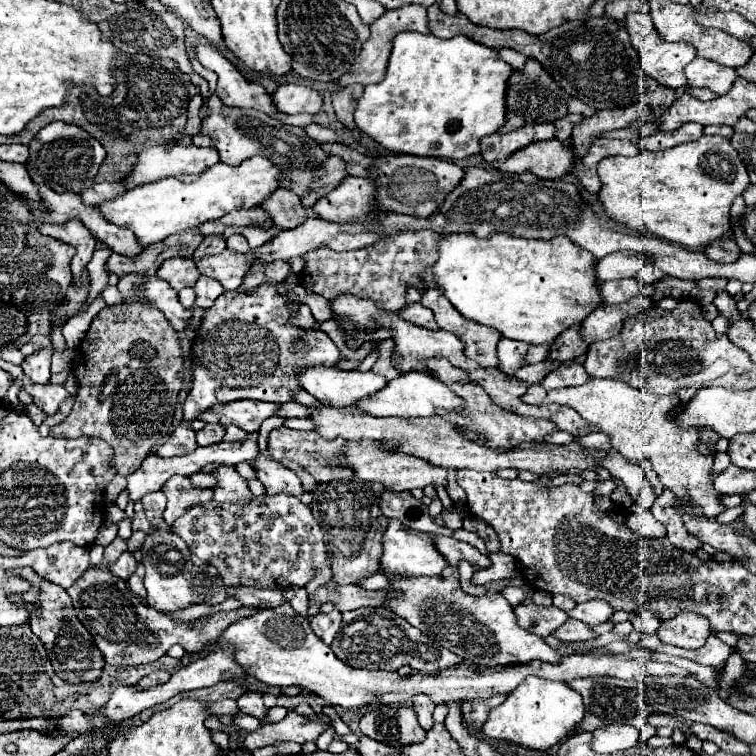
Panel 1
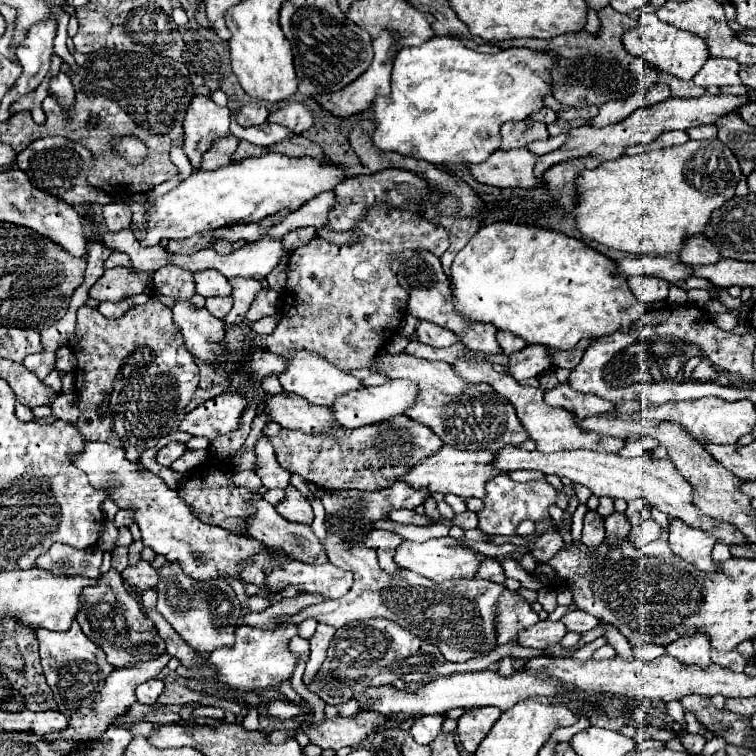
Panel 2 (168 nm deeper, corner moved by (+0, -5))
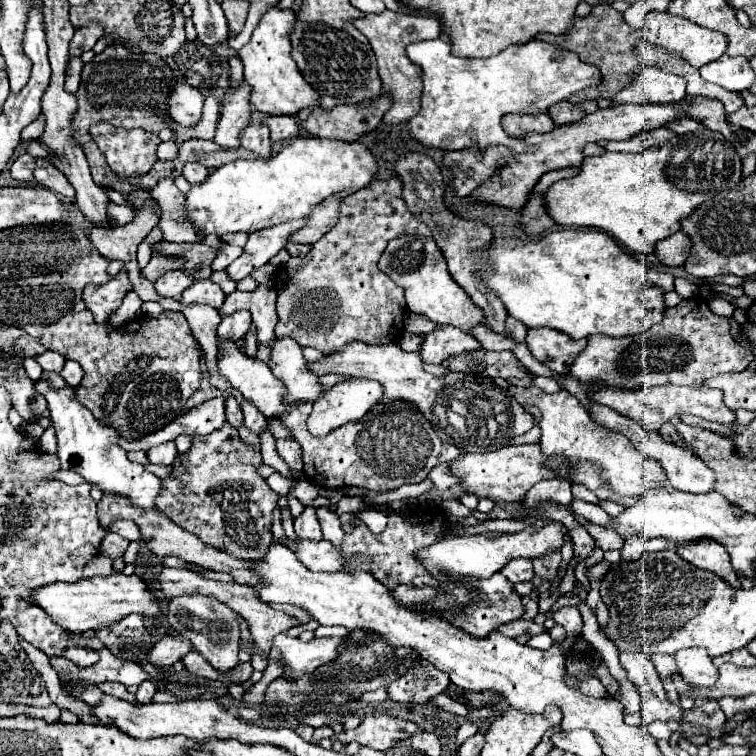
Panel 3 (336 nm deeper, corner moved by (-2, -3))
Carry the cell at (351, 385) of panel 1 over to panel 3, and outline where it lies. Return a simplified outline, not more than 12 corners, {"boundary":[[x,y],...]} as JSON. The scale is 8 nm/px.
{"boundary":[[293,338],[269,342],[285,402],[317,400],[325,388]]}

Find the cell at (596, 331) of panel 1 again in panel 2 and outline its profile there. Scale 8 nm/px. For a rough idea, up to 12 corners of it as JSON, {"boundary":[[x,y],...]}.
{"boundary":[[579,340],[573,350],[551,350],[555,366],[573,370],[593,340]]}

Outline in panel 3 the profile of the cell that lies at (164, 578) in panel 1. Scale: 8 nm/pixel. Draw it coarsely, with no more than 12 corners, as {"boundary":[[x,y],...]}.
{"boundary":[[201,594],[167,620],[221,672],[239,664],[239,614]]}

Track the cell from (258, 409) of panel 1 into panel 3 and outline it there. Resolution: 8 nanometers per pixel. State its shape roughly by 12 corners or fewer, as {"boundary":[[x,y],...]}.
{"boundary":[[213,398],[147,438],[117,444],[143,450],[179,434],[211,434],[225,424],[225,398]]}

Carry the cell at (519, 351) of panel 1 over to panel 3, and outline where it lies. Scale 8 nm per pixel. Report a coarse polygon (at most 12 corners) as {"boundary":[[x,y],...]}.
{"boundary":[[513,316],[507,318],[507,330],[515,342],[525,340],[525,326]]}

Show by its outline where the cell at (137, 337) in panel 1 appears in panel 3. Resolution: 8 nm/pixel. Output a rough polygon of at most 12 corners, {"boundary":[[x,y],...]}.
{"boundary":[[89,310],[39,342],[79,402],[137,440],[183,414],[201,348],[181,312],[115,332]]}

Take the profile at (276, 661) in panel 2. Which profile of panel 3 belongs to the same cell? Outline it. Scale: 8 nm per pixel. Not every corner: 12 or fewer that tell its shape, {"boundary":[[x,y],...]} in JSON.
{"boundary":[[279,634],[273,646],[295,680],[335,660],[343,638],[303,642]]}

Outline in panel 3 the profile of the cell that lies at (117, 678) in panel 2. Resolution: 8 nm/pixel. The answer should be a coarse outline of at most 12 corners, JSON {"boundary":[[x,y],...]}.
{"boundary":[[165,636],[147,660],[167,668],[195,648],[183,636]]}

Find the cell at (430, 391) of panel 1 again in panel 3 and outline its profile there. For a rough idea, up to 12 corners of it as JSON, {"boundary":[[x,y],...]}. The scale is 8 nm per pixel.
{"boundary":[[349,378],[315,400],[313,436],[357,422],[383,396],[379,382]]}

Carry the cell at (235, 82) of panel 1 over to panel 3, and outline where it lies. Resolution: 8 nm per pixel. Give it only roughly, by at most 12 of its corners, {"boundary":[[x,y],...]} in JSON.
{"boundary":[[249,124],[241,134],[241,148],[257,160],[271,158],[269,128]]}

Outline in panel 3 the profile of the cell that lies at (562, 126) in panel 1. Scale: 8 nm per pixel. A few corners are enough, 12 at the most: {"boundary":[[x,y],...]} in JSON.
{"boundary":[[569,100],[549,108],[557,126],[577,122],[585,112]]}

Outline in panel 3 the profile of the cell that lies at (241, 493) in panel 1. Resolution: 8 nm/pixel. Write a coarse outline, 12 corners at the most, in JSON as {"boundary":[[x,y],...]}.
{"boundary":[[287,540],[315,572],[341,572],[339,550],[327,542]]}

